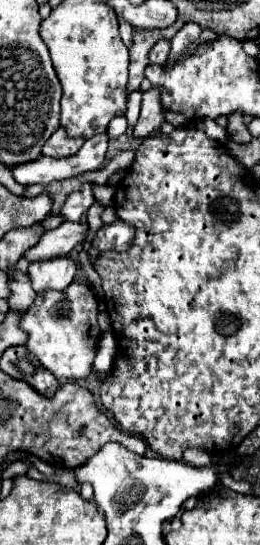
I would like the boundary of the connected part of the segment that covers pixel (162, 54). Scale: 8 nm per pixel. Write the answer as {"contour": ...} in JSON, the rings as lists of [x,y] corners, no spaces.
{"contour":[[[157,41],[149,53],[149,61],[151,63],[157,63],[157,65],[163,65],[169,57],[169,51],[171,51],[171,43],[169,41]]]}

